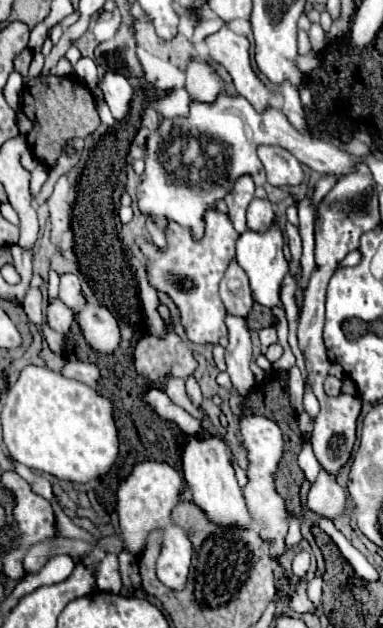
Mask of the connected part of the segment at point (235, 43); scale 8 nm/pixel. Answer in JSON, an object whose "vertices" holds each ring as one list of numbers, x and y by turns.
{"vertices":[[223,26,215,34,207,36,205,42,209,46,209,56,231,74,237,92,245,96,257,110,263,110,269,104,271,92,251,70,249,40,229,30,229,26]]}

